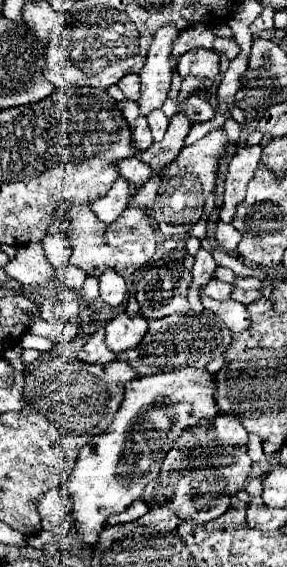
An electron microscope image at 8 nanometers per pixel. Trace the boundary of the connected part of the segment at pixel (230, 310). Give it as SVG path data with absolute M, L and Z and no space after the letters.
M200 288L200 302L206 310L214 312L226 326L230 332L242 332L250 326L250 314L246 310L246 305L234 300L226 300L226 302L216 302L212 298L208 298L204 294L204 290Z

